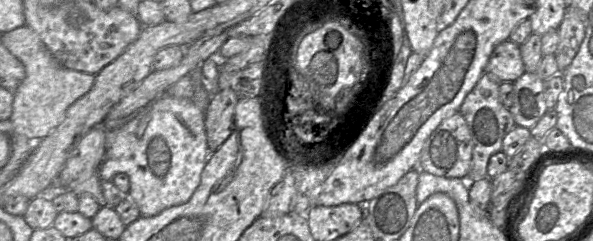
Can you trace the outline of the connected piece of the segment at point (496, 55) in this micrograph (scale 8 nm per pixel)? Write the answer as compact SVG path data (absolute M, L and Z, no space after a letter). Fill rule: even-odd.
M510 40L495 47L485 68L485 73L493 75L499 82L514 83L525 72L520 45Z

